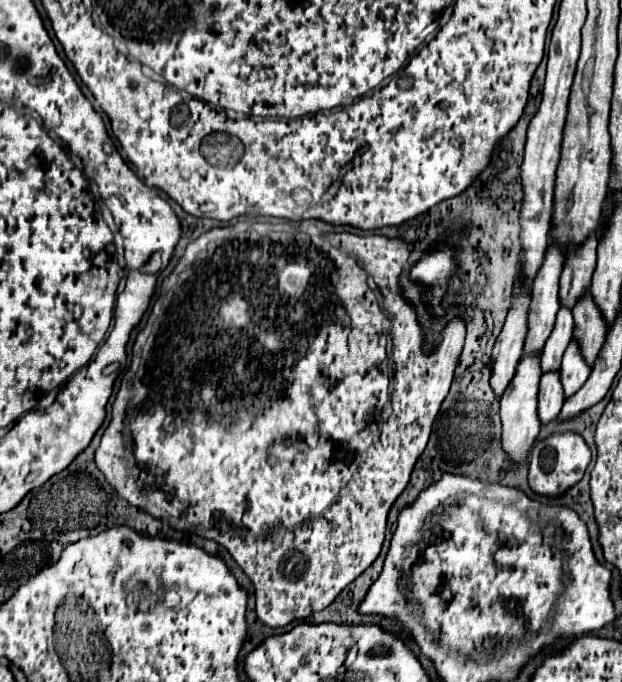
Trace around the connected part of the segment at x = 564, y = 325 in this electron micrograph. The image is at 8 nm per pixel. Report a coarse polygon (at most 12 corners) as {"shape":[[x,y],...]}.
{"shape":[[557,312],[543,348],[543,372],[561,366],[561,354],[573,336],[573,312]]}

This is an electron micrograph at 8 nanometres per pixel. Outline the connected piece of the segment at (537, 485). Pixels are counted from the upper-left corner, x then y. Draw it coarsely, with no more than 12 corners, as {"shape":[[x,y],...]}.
{"shape":[[575,432],[531,450],[529,486],[559,496],[583,478],[591,448]]}

